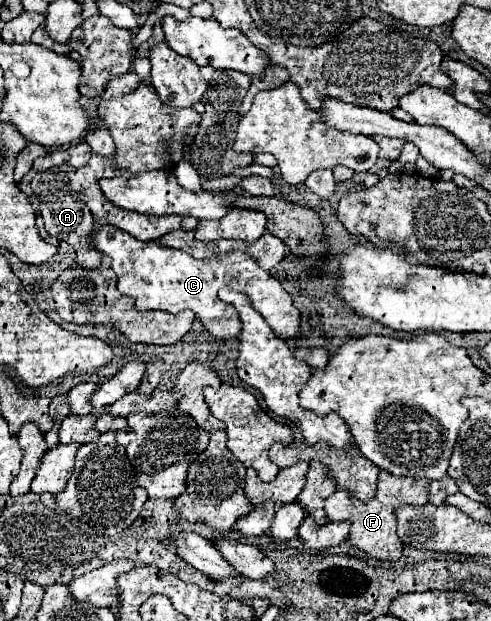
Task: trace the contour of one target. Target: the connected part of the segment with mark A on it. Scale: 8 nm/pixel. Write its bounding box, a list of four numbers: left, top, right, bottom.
[30,170,102,268]

